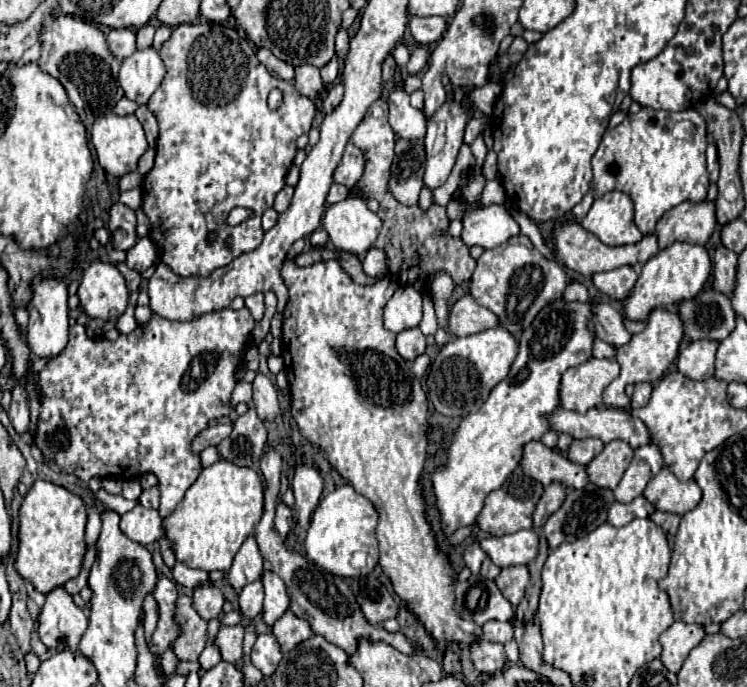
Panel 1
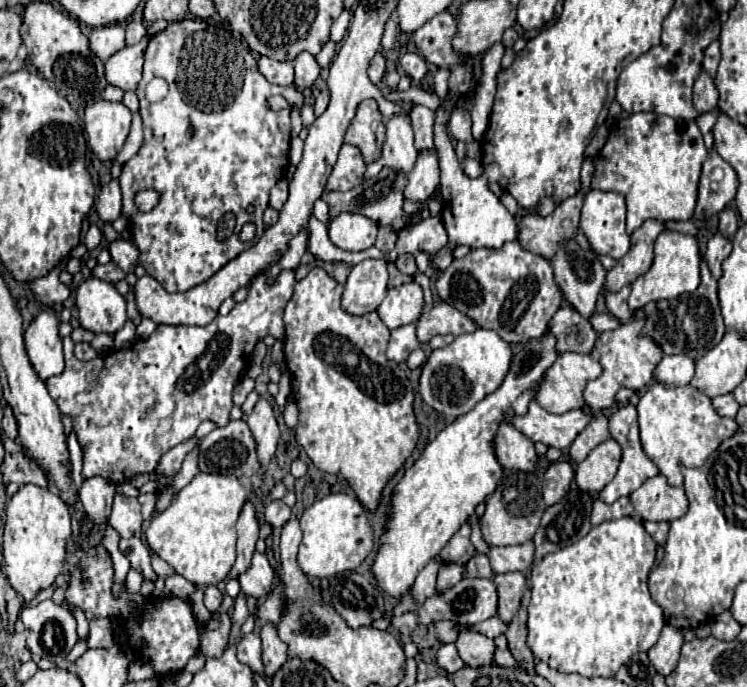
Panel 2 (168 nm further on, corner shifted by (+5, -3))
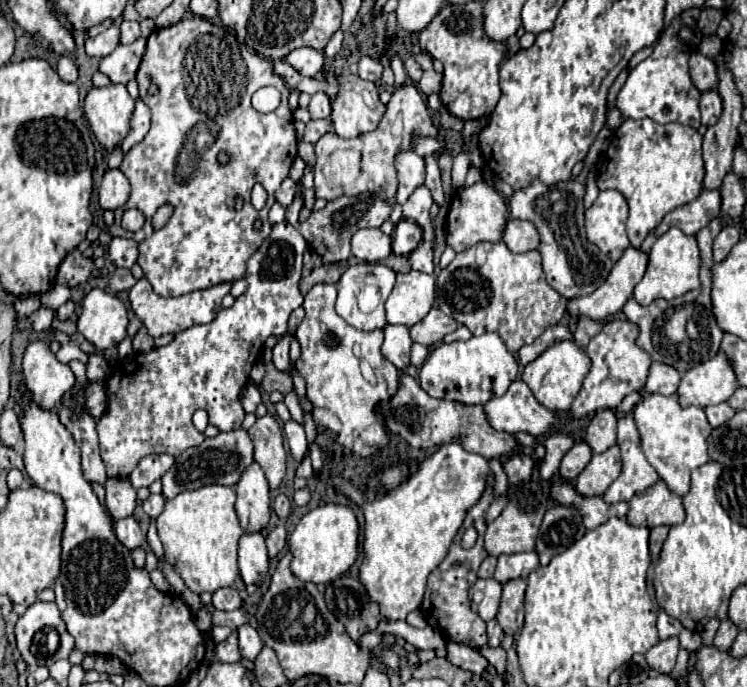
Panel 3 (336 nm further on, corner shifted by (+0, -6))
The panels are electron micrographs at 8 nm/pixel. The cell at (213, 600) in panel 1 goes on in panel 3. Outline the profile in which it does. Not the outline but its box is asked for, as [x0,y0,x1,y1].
[213,587,243,611]

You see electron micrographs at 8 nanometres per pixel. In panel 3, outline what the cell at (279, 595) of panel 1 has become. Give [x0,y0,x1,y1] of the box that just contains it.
[239,533,269,585]

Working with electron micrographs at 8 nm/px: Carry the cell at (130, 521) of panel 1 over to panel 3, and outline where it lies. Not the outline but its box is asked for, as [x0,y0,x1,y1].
[105,479,137,521]

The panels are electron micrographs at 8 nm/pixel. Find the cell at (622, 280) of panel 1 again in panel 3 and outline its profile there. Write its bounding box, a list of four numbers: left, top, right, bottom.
[623,219,723,371]

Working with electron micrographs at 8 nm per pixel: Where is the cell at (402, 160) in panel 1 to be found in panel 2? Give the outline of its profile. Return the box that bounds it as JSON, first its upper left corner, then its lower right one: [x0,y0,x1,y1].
[324,168,406,232]

